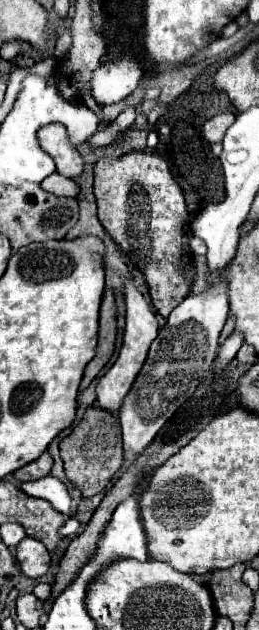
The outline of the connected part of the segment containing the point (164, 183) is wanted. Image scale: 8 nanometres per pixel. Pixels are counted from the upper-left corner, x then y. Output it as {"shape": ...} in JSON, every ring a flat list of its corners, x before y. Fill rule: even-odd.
{"shape":[[137,150,119,158,99,158,95,162,95,198,99,206,99,220,105,232,127,252,129,260,147,276,149,294,153,306,161,316,169,316,169,312,179,306,187,294,187,278,181,274,183,262,191,260,189,246,189,214,187,204,183,200,181,188,171,176,169,164,153,150]]}

